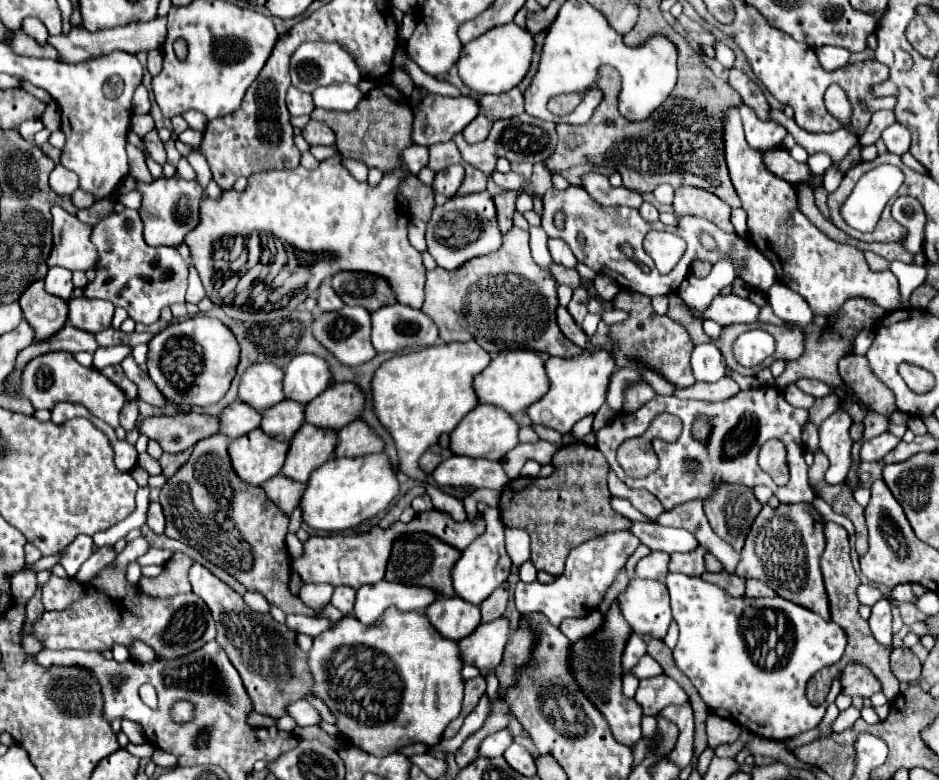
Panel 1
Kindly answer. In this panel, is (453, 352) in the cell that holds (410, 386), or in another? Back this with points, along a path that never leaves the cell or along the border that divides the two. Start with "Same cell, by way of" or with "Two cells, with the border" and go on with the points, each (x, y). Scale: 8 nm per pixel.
Same cell, by way of (433, 376)

